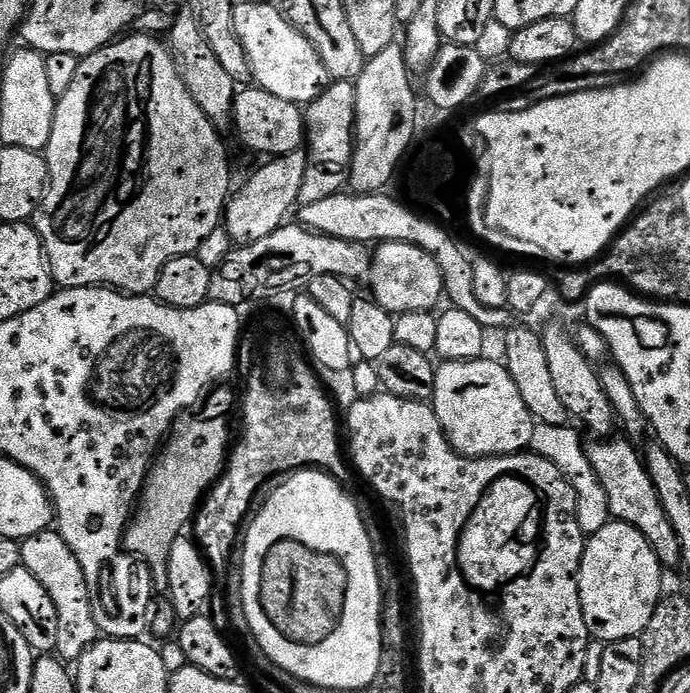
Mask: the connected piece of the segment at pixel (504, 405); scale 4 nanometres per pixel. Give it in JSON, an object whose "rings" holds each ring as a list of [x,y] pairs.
{"rings":[[[488,359],[446,360],[436,370],[434,394],[430,403],[436,409],[445,436],[461,456],[511,456],[525,451],[537,424],[530,410],[526,410],[526,402],[522,402],[522,394],[518,394],[518,386],[514,386],[514,378],[510,378],[508,369],[499,359]]]}

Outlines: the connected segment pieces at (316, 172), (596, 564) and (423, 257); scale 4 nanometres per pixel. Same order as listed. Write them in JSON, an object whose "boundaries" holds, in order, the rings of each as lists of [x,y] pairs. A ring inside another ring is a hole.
{"boundaries":[[[[337,80],[329,83],[313,104],[307,105],[303,113],[302,132],[306,137],[306,178],[302,178],[299,203],[322,202],[334,194],[345,191],[348,176],[352,173],[352,159],[356,154],[356,86],[350,80]]],[[[612,520],[597,533],[589,535],[579,575],[582,614],[586,618],[589,637],[596,639],[597,636],[600,642],[643,637],[665,591],[660,572],[662,565],[654,554],[652,543],[634,530],[634,526]]],[[[401,241],[381,243],[372,252],[371,299],[390,313],[432,312],[435,304],[442,300],[444,284],[442,270],[430,254],[417,245]]]]}

